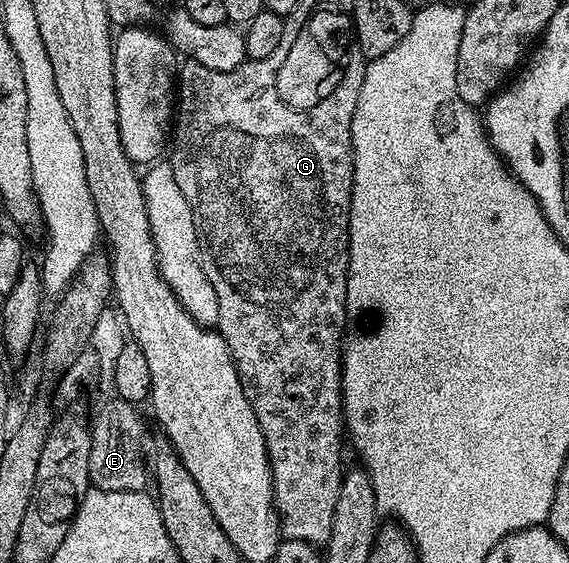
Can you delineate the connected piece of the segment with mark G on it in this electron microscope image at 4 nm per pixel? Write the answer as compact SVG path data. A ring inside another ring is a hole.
M283 28L281 42L277 46L277 50L273 50L273 54L269 54L269 58L261 58L260 60L248 59L239 68L234 68L232 72L209 70L209 66L201 66L196 60L187 60L178 65L177 111L173 116L173 135L169 140L169 156L171 152L169 163L173 170L173 178L177 178L177 186L180 188L181 194L185 194L185 202L189 202L189 210L193 210L193 226L197 230L199 261L205 270L205 278L209 278L209 282L213 282L213 290L217 290L217 318L219 319L217 331L219 337L229 346L229 354L233 358L235 369L241 378L241 386L245 390L245 398L249 400L249 406L253 408L253 414L257 416L261 434L265 438L267 457L271 463L271 485L273 486L273 494L275 495L275 511L279 514L279 526L282 535L289 540L300 540L301 542L309 542L316 546L323 546L326 545L327 539L329 538L329 530L333 526L333 510L337 506L337 494L339 493L339 487L343 481L345 471L345 463L343 464L343 440L345 444L345 425L343 423L343 337L347 326L347 231L349 230L349 210L351 209L351 191L353 190L351 127L353 126L353 110L357 110L357 98L361 94L365 58L353 58L353 56L351 56L353 52L359 49L358 44L354 42L349 46L339 46L341 54L337 54L337 58L342 68L344 67L343 73L339 73L342 69L339 64L327 66L325 76L319 76L319 82L317 82L317 86L315 86L315 100L313 100L313 104L309 104L309 106L295 106L295 104L291 104L291 102L281 94L281 90L279 90L279 72L277 72L277 66L279 66L281 58L285 56L285 34L286 36L297 36L296 31L292 31L292 28Z

